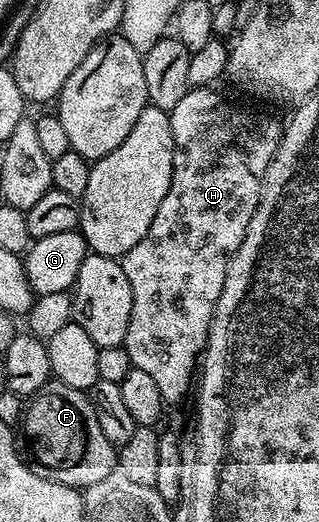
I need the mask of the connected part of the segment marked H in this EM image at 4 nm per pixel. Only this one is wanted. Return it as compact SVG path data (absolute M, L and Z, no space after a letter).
M190 87L183 98L179 98L179 106L175 106L169 113L171 118L171 134L173 135L173 173L171 174L171 186L167 190L167 198L159 202L159 210L151 222L151 230L131 246L126 256L120 257L123 266L123 274L127 274L127 282L131 282L131 322L127 322L127 338L124 348L131 358L133 367L151 374L151 378L159 385L159 394L166 405L177 404L189 392L189 387L194 387L195 372L193 367L198 367L205 351L205 345L209 342L209 330L213 327L213 315L215 306L219 302L219 294L223 294L223 286L227 278L227 270L231 258L243 246L243 238L247 234L247 226L251 226L251 218L261 201L261 186L265 178L265 172L269 163L275 158L277 147L281 141L283 131L282 121L272 120L269 116L260 116L257 112L244 112L233 104L228 104L219 93L213 92L212 87L203 88Z

